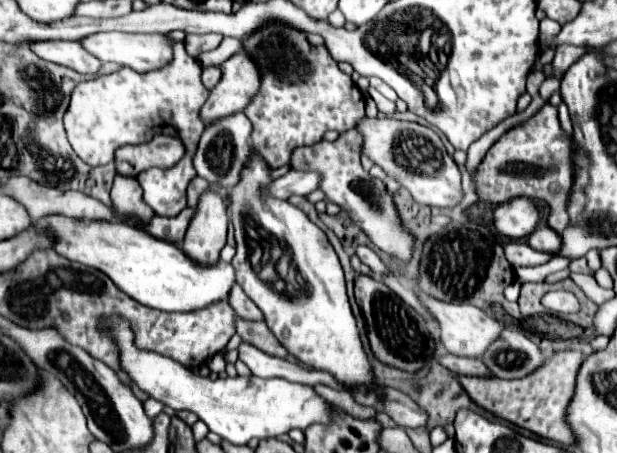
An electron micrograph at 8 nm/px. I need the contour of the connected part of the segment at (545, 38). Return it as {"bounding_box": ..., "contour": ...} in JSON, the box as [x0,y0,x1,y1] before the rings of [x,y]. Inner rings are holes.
{"bounding_box":[540,18,560,46],"contour":[[[542,18],[540,20],[540,42],[544,46],[552,44],[552,36],[556,36],[556,32],[560,32],[560,24],[550,20],[550,18]]]}

